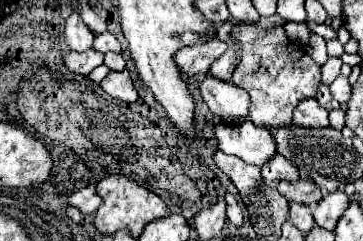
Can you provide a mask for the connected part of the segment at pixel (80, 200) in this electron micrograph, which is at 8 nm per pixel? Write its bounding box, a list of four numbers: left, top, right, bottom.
[68,184,102,214]

